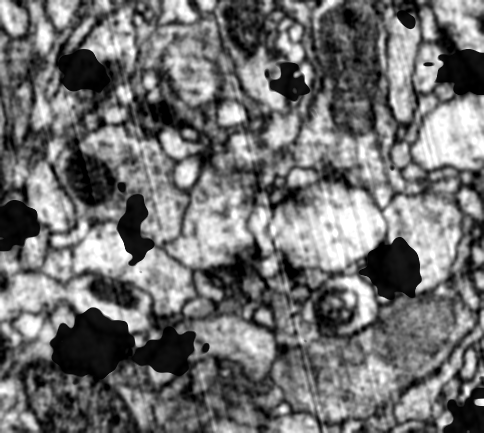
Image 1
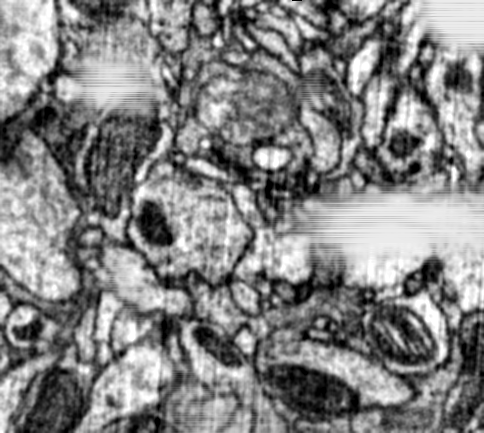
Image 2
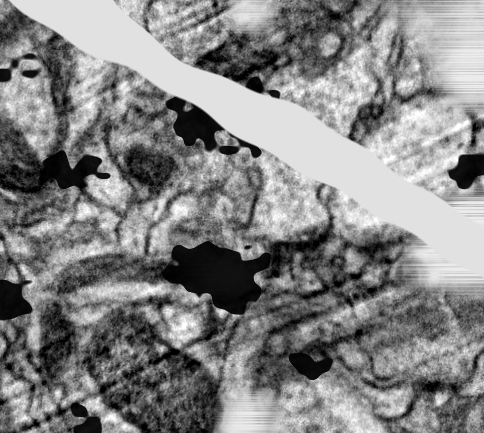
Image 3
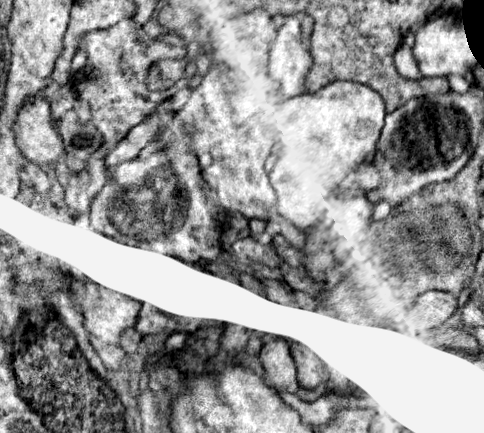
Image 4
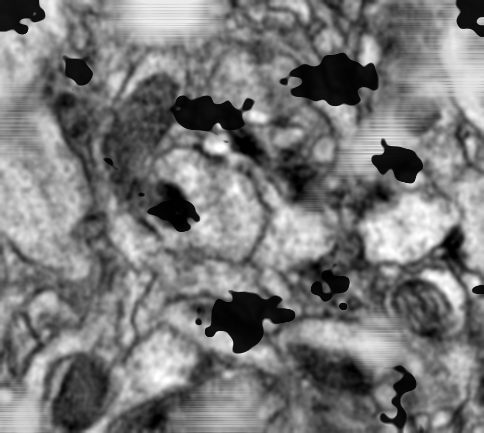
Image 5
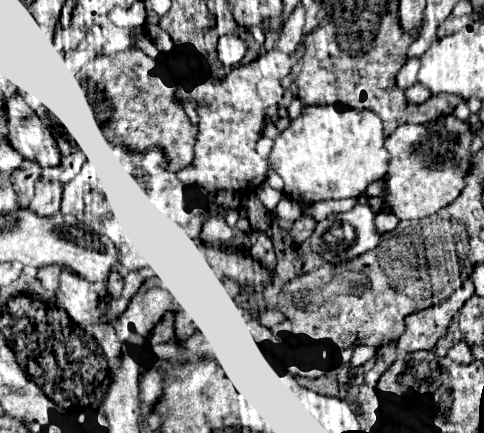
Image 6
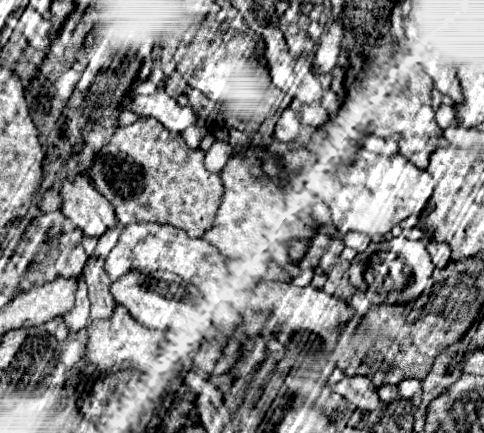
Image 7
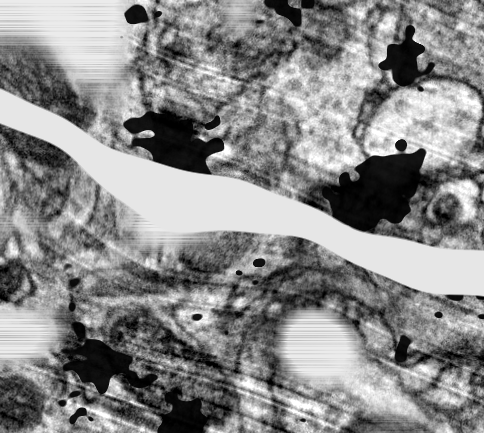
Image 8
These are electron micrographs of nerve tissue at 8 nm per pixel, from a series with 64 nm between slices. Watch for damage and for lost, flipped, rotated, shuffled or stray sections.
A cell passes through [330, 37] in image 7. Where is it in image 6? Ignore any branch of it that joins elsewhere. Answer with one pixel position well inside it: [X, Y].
[291, 35]

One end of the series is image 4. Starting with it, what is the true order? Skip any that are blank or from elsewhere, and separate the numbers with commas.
4, 8, 3, 6, 1, 7, 5, 2

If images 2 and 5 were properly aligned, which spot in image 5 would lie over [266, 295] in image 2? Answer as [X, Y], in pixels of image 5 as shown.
[287, 275]

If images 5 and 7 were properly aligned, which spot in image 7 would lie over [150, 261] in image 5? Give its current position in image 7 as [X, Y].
[107, 234]

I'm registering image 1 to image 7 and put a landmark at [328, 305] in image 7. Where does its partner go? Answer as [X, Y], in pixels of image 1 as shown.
[275, 338]

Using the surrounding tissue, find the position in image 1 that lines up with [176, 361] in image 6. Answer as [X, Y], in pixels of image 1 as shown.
[201, 409]

